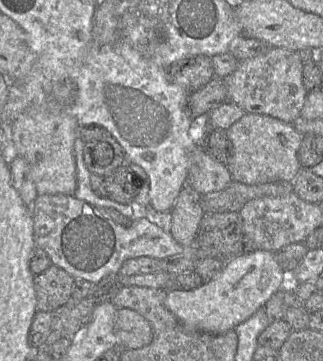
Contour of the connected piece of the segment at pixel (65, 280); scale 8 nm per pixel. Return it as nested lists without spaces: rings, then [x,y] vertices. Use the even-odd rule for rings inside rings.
[[[51,265],[35,276],[37,311],[54,312],[72,301],[74,277],[62,268]]]

